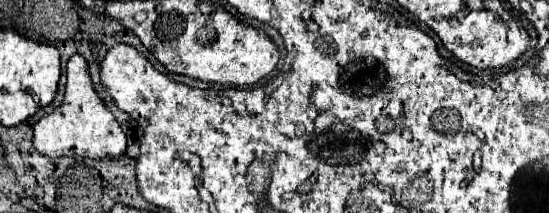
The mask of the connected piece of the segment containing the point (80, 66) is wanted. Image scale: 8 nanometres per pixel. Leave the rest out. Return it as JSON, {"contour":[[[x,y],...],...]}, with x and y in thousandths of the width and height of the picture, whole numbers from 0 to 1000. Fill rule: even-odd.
{"contour":[[[133,258],[122,296],[122,418],[118,465],[107,512],[78,549],[60,596],[64,700],[86,746],[100,756],[107,737],[166,737],[166,746],[206,746],[228,718],[231,653],[220,615],[220,587],[206,531],[188,493],[184,455],[169,418],[158,286],[148,258]]]}

